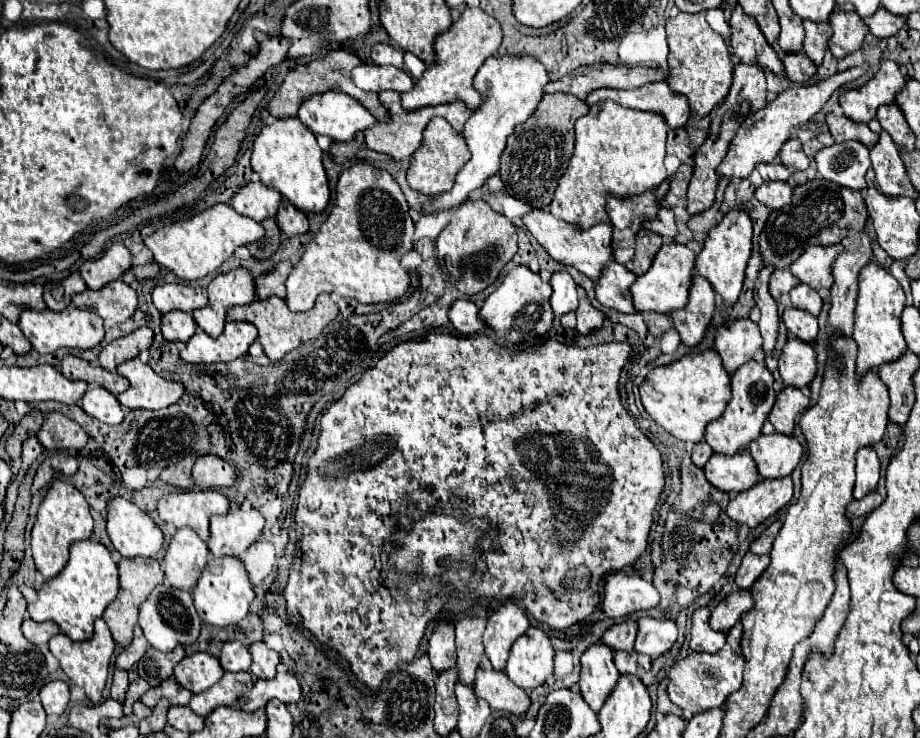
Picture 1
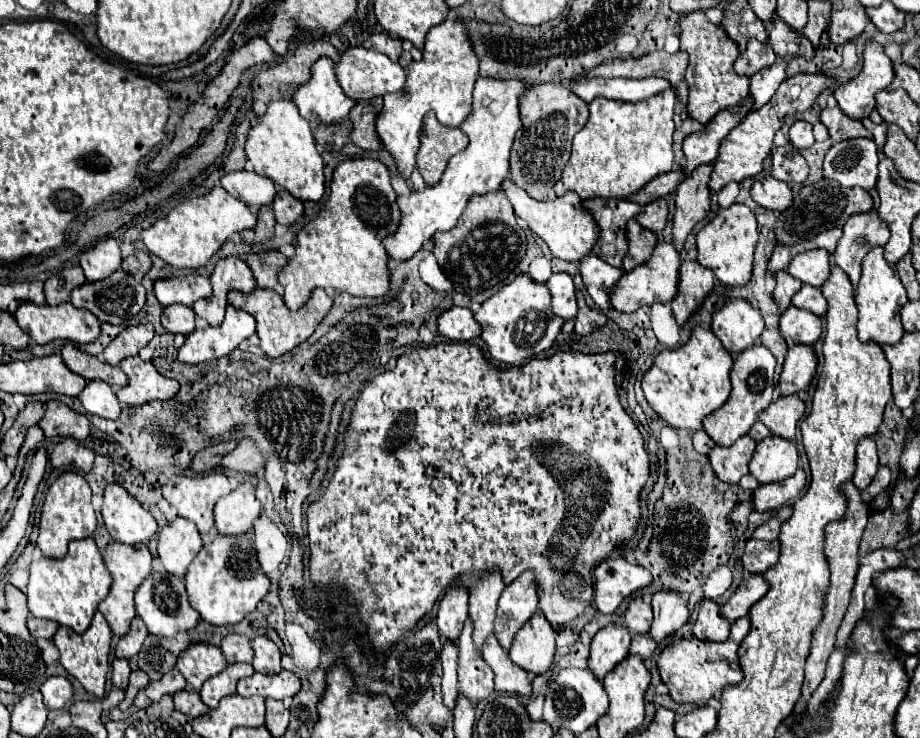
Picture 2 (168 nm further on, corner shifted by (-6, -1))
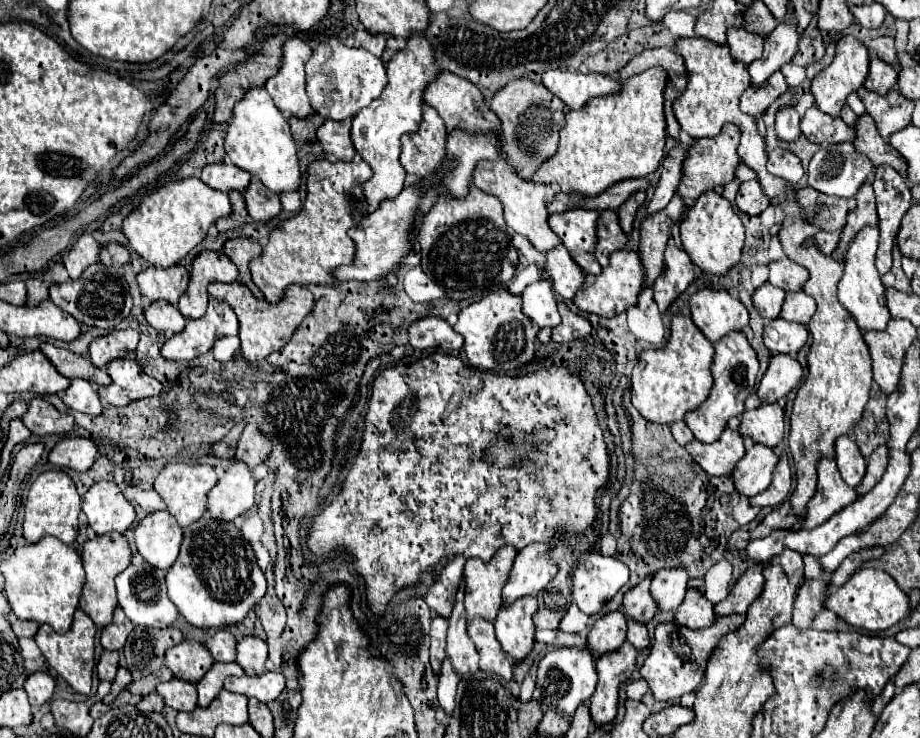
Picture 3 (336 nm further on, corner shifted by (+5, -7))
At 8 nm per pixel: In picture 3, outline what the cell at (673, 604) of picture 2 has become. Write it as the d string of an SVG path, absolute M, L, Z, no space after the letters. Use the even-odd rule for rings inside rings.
M659 569L651 581L651 595L663 611L675 609L685 597L687 581L689 575L685 569Z

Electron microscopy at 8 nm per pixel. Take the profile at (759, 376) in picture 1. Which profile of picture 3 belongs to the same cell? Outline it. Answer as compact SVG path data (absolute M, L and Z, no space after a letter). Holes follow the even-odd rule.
M727 333L725 337L721 337L721 341L717 341L717 345L713 345L713 349L715 349L713 365L711 365L713 387L709 391L709 397L697 409L693 409L685 415L687 427L693 431L695 439L699 439L703 443L717 441L719 435L723 433L723 429L727 427L729 417L737 417L745 411L743 401L749 397L751 389L755 387L755 379L759 373L757 353L749 345L749 341L743 333Z

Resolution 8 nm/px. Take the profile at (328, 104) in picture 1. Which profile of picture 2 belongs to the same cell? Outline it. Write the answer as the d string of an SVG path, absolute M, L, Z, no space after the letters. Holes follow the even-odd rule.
M328 57L312 65L312 77L294 91L294 103L312 127L340 123L356 105L354 99L344 95L340 83L336 83L334 61Z

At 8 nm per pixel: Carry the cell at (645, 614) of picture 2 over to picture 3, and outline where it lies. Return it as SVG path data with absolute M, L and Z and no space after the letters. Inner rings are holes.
M653 575L645 577L639 585L631 587L625 593L623 599L623 613L629 619L635 619L639 623L649 623L653 619L653 615L657 613L657 601L653 601L653 595L649 593L649 585L651 585Z

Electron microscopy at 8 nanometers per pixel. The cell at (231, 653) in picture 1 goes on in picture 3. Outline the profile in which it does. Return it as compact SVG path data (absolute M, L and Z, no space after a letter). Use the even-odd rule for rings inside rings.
M225 629L217 631L213 637L209 637L205 641L205 645L211 651L211 655L213 655L215 661L225 661L225 663L235 661L235 645L237 645L237 639L229 631L225 631Z

